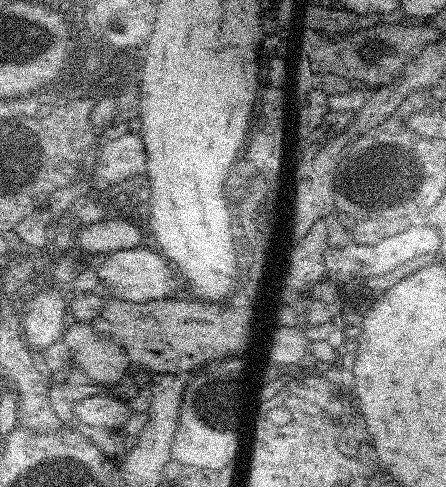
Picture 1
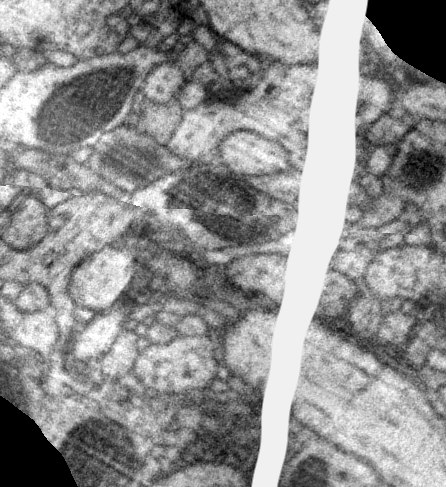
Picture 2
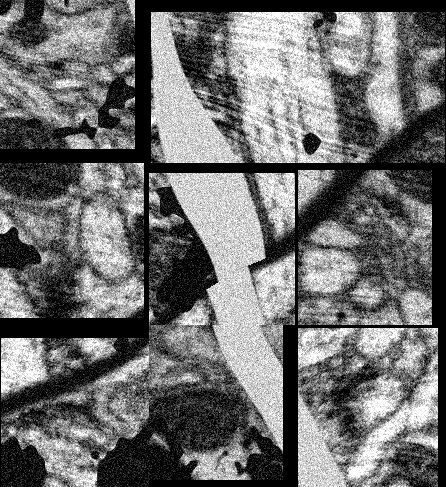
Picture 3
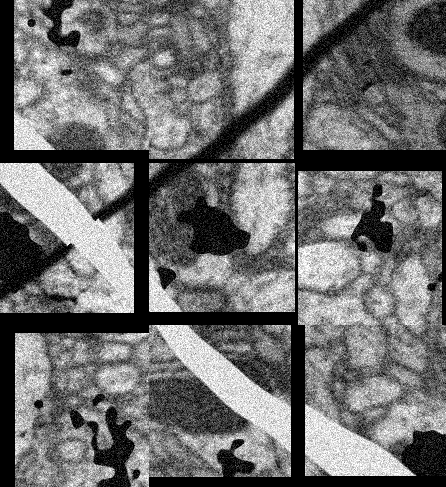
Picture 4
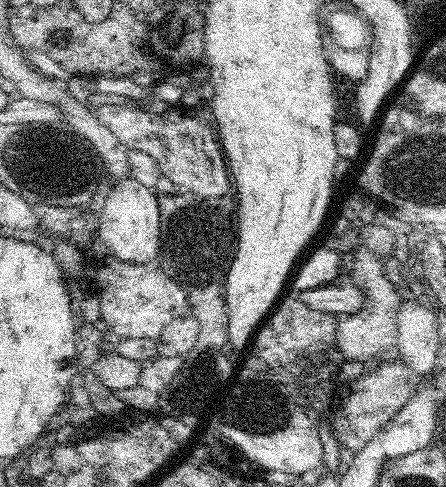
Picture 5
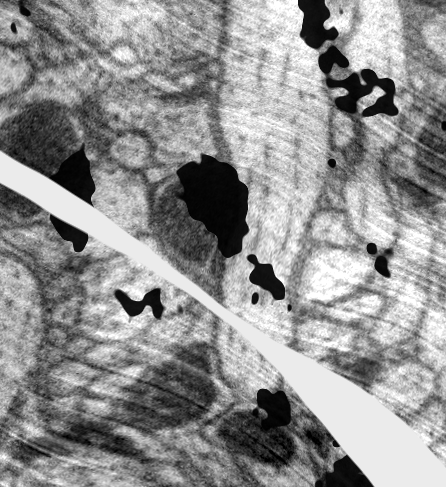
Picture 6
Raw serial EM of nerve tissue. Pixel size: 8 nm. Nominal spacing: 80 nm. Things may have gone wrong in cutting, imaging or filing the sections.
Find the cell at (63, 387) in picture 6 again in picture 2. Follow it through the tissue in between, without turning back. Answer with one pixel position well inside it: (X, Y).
(165, 80)

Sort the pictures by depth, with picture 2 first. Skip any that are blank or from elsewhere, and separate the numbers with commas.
2, 4, 1, 3, 5, 6

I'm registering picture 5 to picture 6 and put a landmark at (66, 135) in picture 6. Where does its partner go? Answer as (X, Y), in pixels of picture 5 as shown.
(77, 143)

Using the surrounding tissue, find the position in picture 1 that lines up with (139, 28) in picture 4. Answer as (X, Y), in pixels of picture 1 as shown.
(329, 54)

